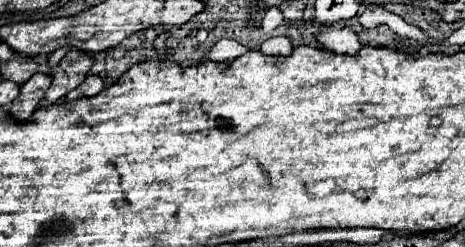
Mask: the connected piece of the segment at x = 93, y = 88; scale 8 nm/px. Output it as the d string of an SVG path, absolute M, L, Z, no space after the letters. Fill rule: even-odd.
M88 75L74 91L70 91L70 93L66 95L66 101L76 101L76 99L80 99L80 97L94 97L94 95L98 95L102 89L104 89L104 81L102 81L100 77L96 77L96 75Z

